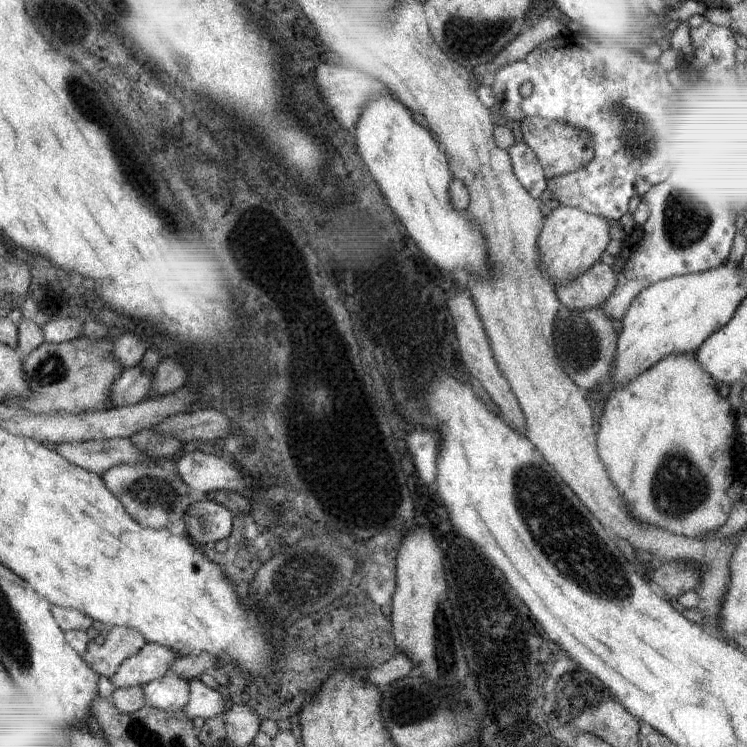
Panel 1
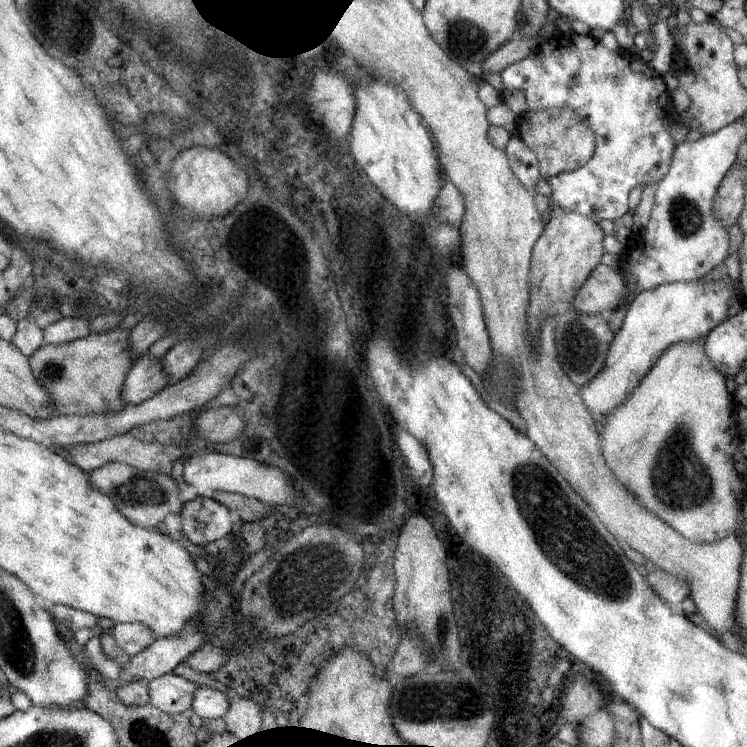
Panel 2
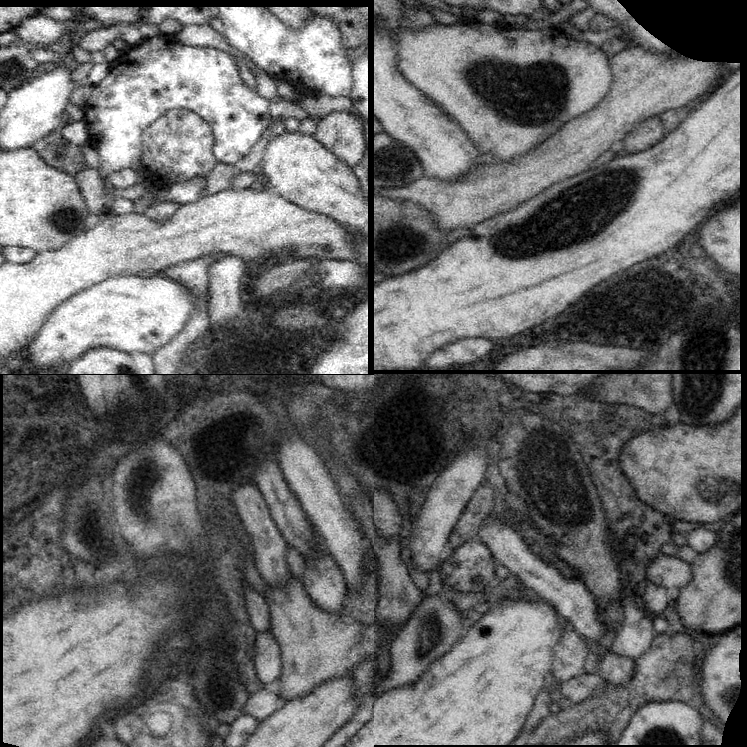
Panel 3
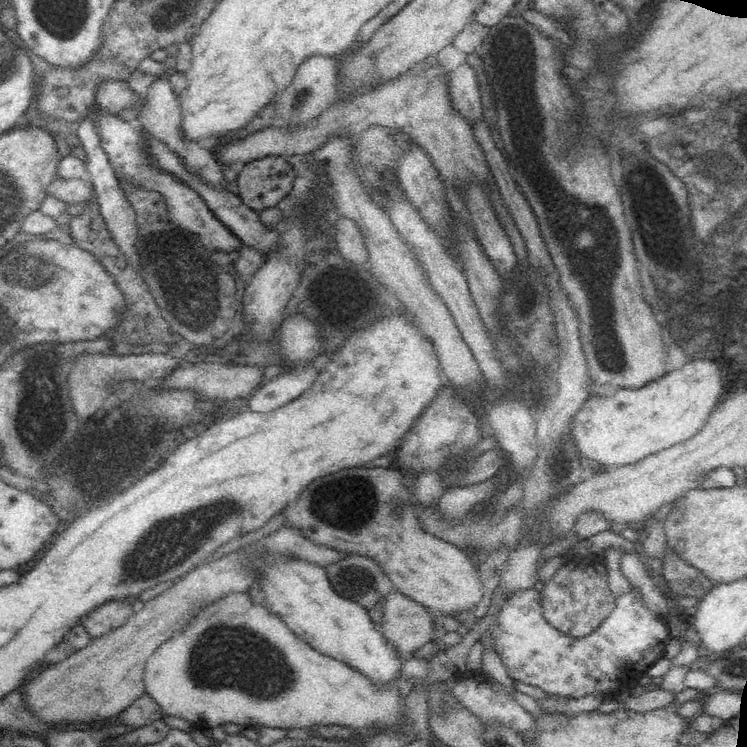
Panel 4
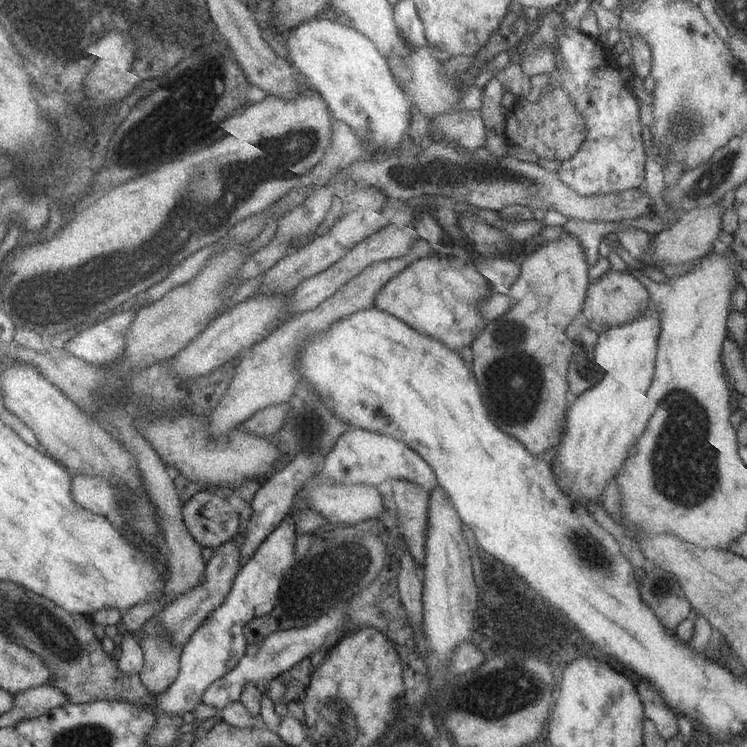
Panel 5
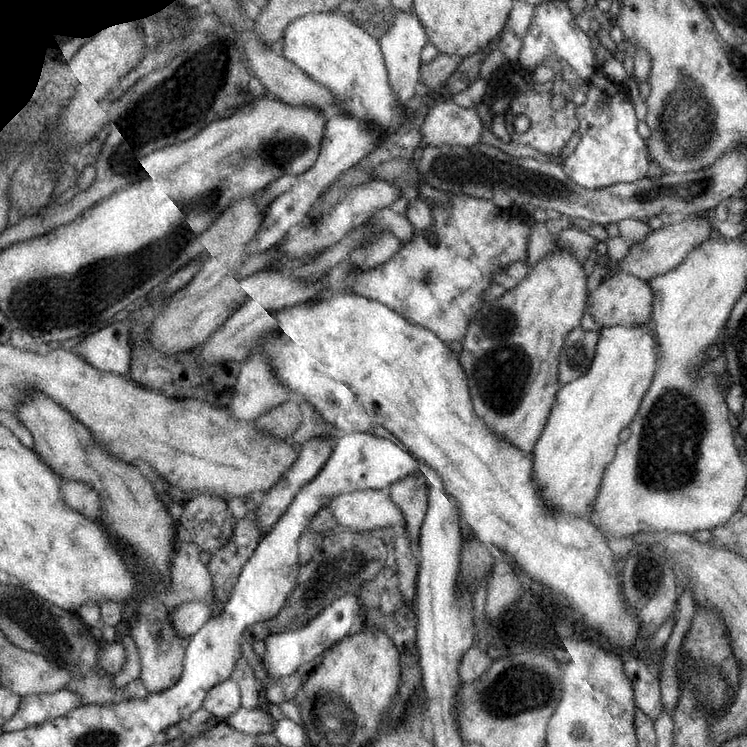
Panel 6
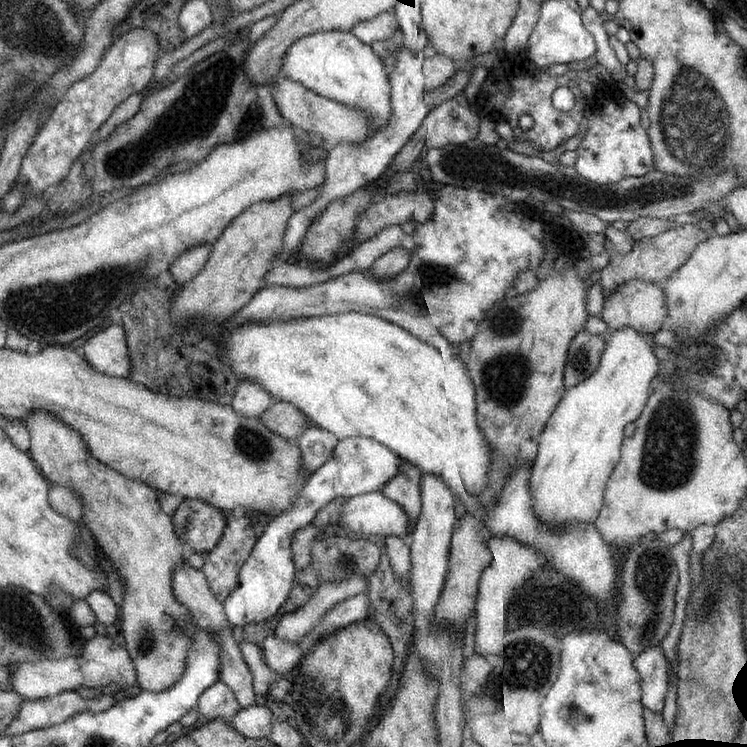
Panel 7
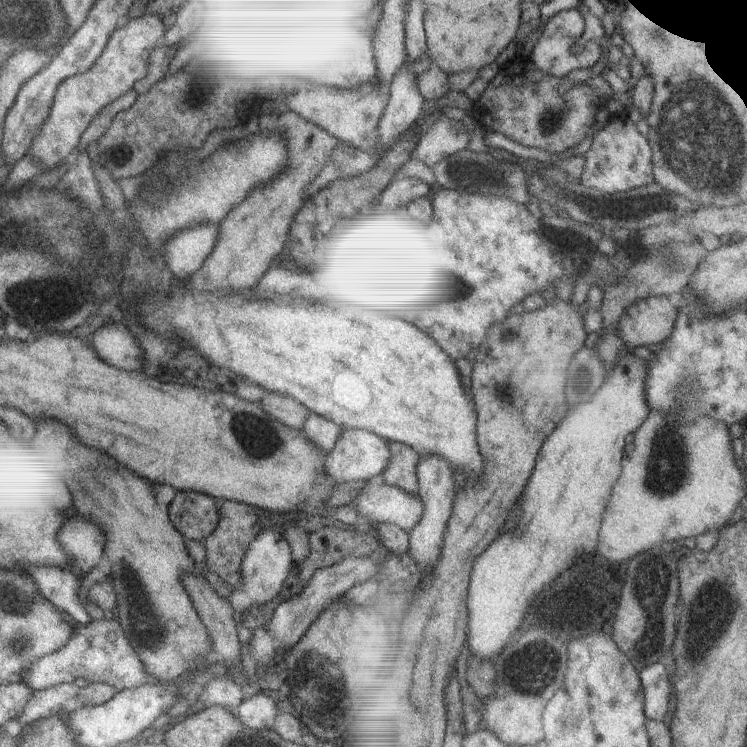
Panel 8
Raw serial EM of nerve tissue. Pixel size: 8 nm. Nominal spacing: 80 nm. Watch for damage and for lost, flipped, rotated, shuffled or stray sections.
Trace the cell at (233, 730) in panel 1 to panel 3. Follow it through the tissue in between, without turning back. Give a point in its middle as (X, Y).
(674, 574)

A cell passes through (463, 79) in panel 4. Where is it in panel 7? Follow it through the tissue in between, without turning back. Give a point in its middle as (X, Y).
(106, 351)

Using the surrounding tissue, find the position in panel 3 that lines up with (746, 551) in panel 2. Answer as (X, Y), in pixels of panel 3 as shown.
(624, 48)

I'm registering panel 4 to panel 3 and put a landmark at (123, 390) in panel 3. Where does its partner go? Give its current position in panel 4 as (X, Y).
(625, 345)

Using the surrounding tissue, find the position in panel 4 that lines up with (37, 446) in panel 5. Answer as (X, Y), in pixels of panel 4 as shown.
(368, 23)

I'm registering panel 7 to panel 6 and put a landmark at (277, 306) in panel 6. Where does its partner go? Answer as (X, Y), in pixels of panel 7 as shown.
(285, 325)

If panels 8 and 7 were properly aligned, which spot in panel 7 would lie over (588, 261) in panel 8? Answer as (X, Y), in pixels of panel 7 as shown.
(587, 250)

